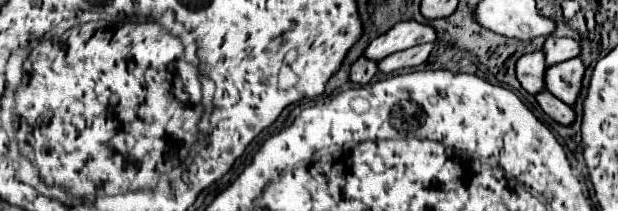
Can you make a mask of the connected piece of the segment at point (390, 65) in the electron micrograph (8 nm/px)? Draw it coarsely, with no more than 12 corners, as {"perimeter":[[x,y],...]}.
{"perimeter":[[433,43],[391,53],[379,71],[419,67],[431,55]]}

